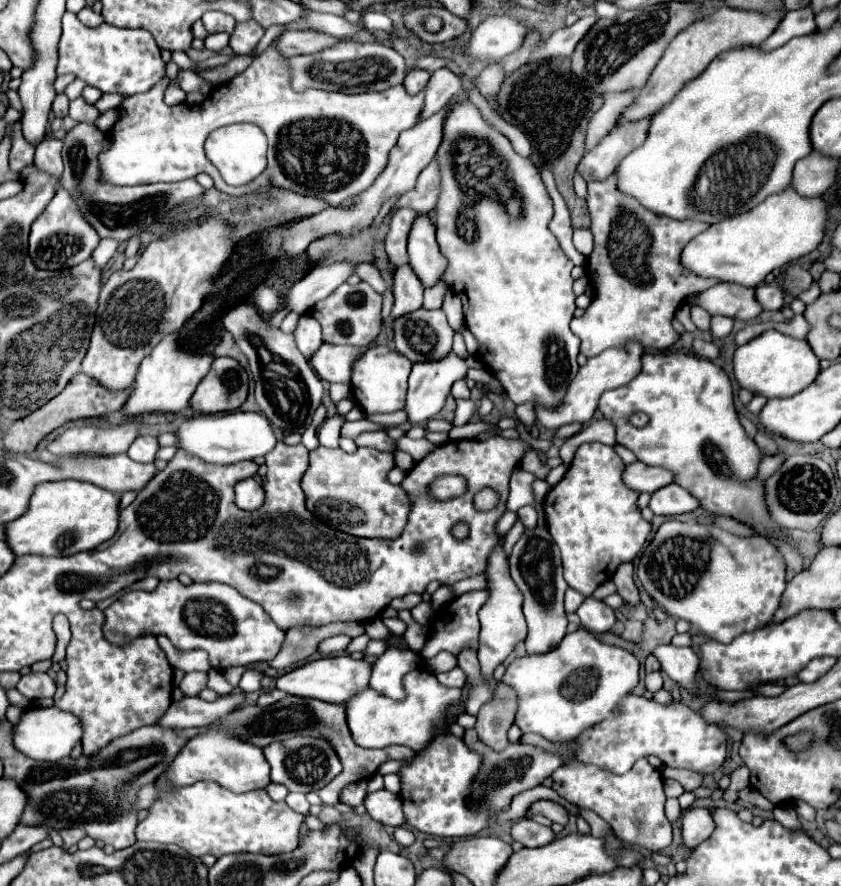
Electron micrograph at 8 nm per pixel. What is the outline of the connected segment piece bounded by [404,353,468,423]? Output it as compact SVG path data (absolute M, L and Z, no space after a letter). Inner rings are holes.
M448 353L444 359L438 359L436 363L414 363L412 373L410 373L410 389L408 389L408 399L406 399L406 413L410 423L422 423L432 417L444 407L446 397L450 395L450 387L456 379L464 377L468 371L466 361L462 361L456 353Z

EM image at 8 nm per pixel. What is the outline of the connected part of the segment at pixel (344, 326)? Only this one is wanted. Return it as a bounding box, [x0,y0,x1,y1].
[314,281,382,347]

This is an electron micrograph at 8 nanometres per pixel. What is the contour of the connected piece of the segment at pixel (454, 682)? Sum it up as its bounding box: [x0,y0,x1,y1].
[436,667,466,687]

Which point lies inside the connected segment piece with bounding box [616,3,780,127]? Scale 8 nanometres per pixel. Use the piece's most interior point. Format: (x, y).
(691, 50)

